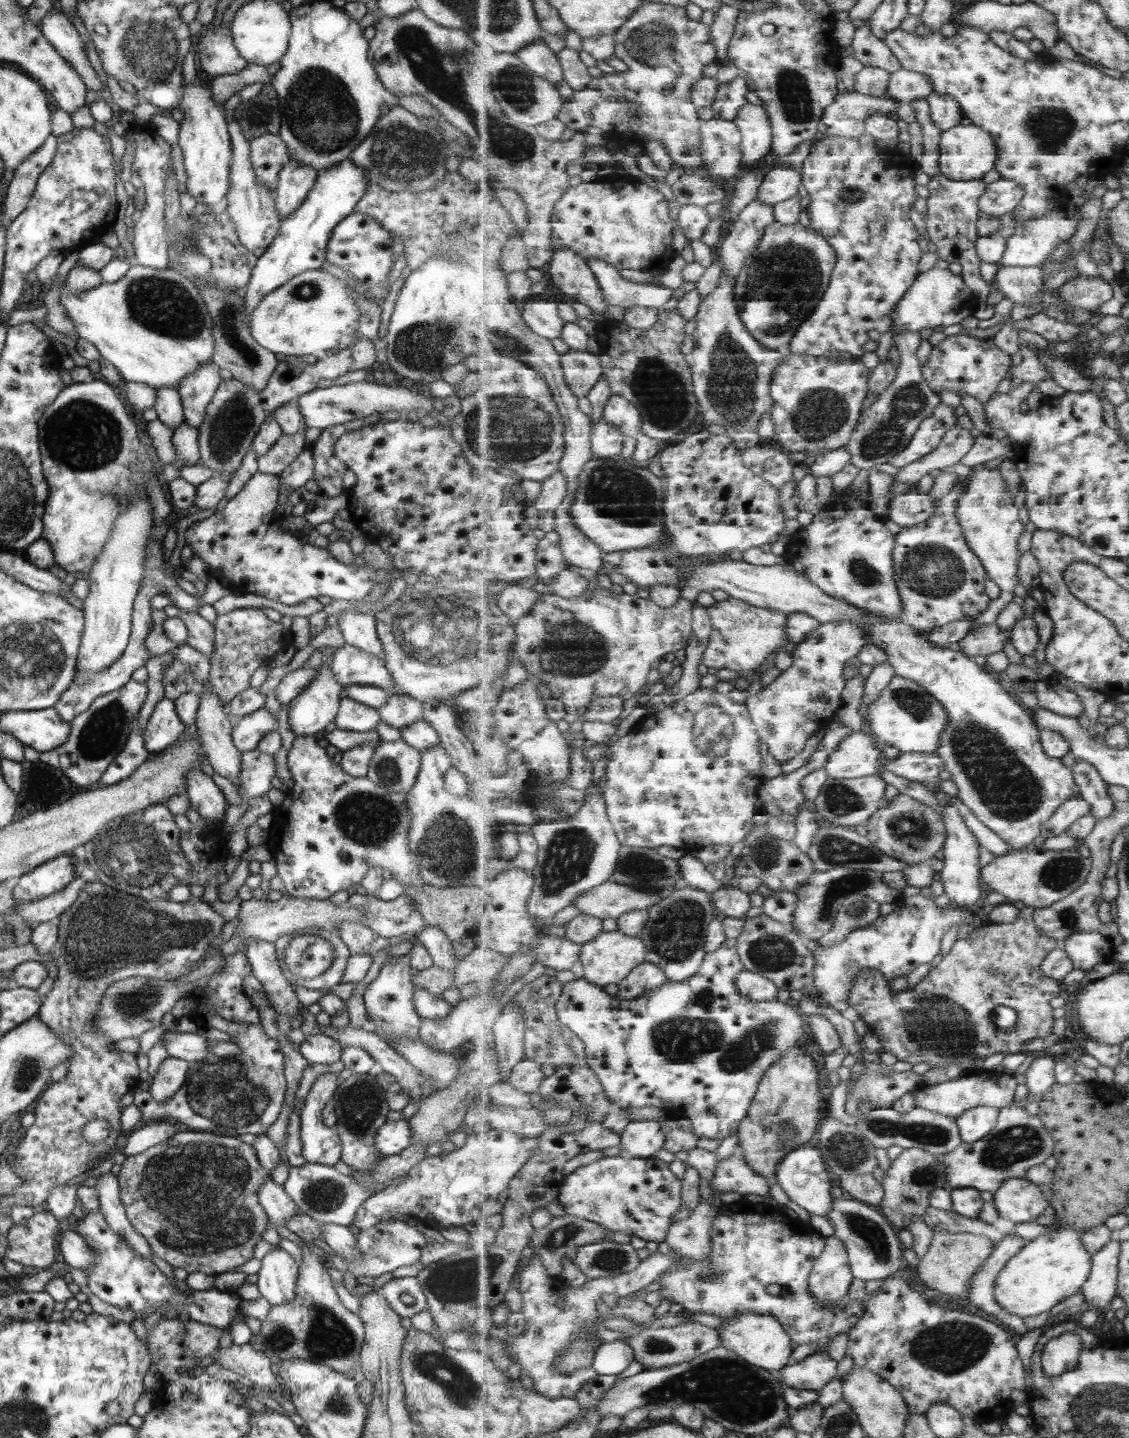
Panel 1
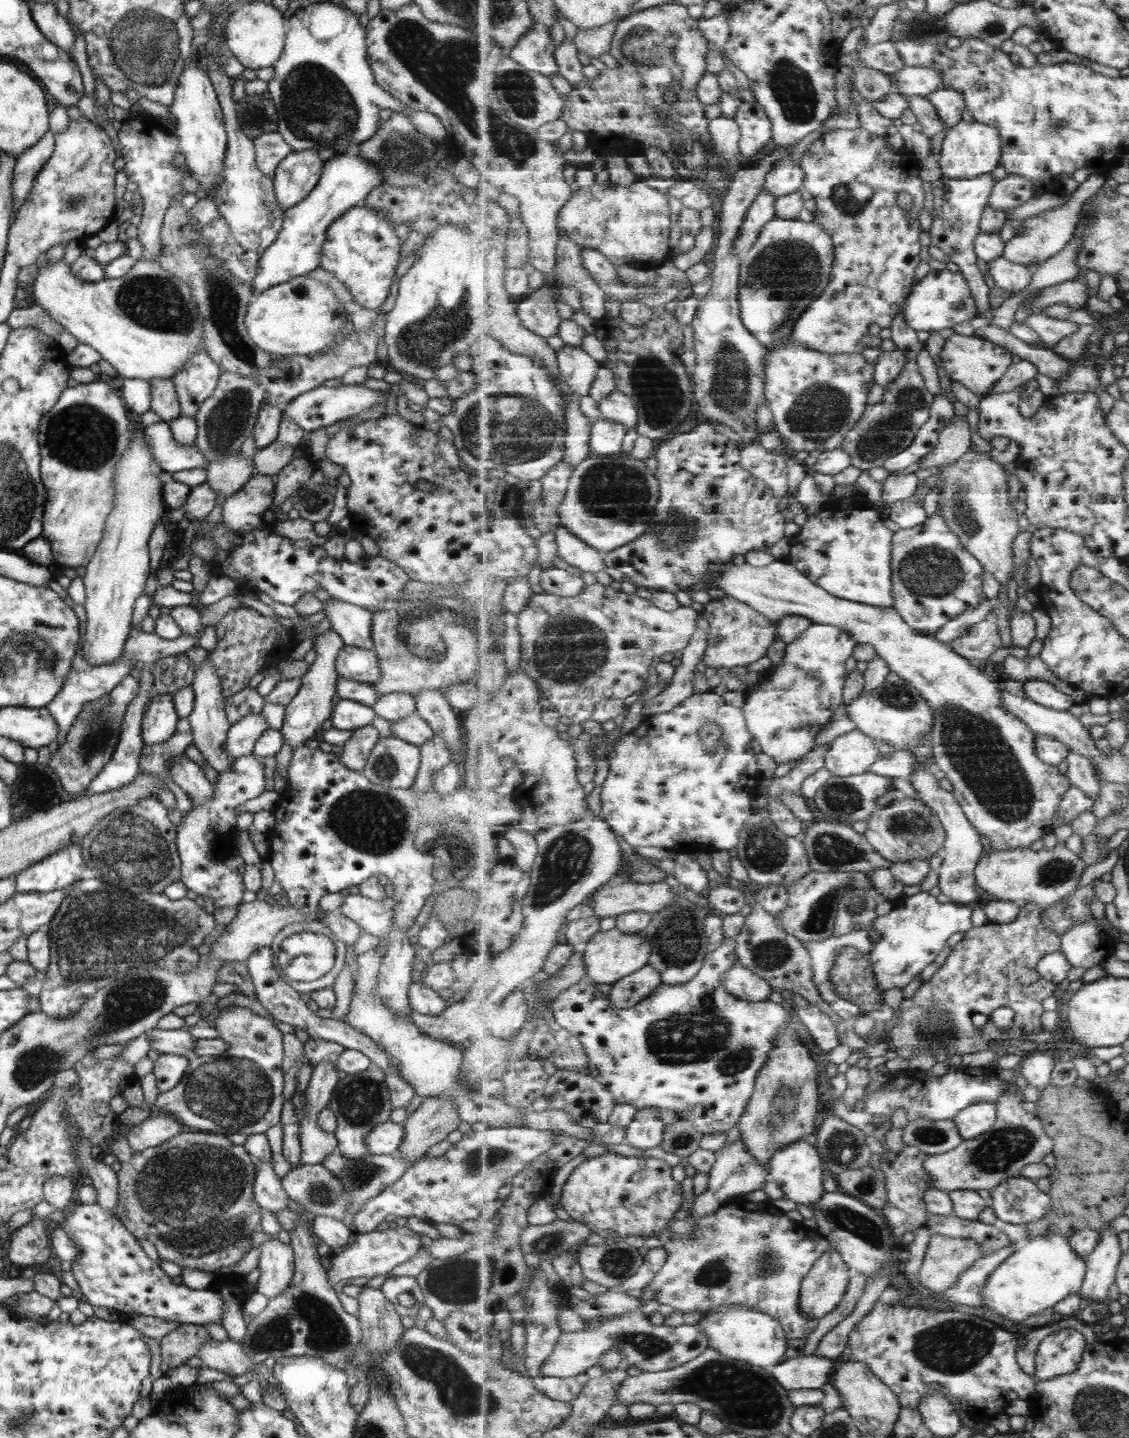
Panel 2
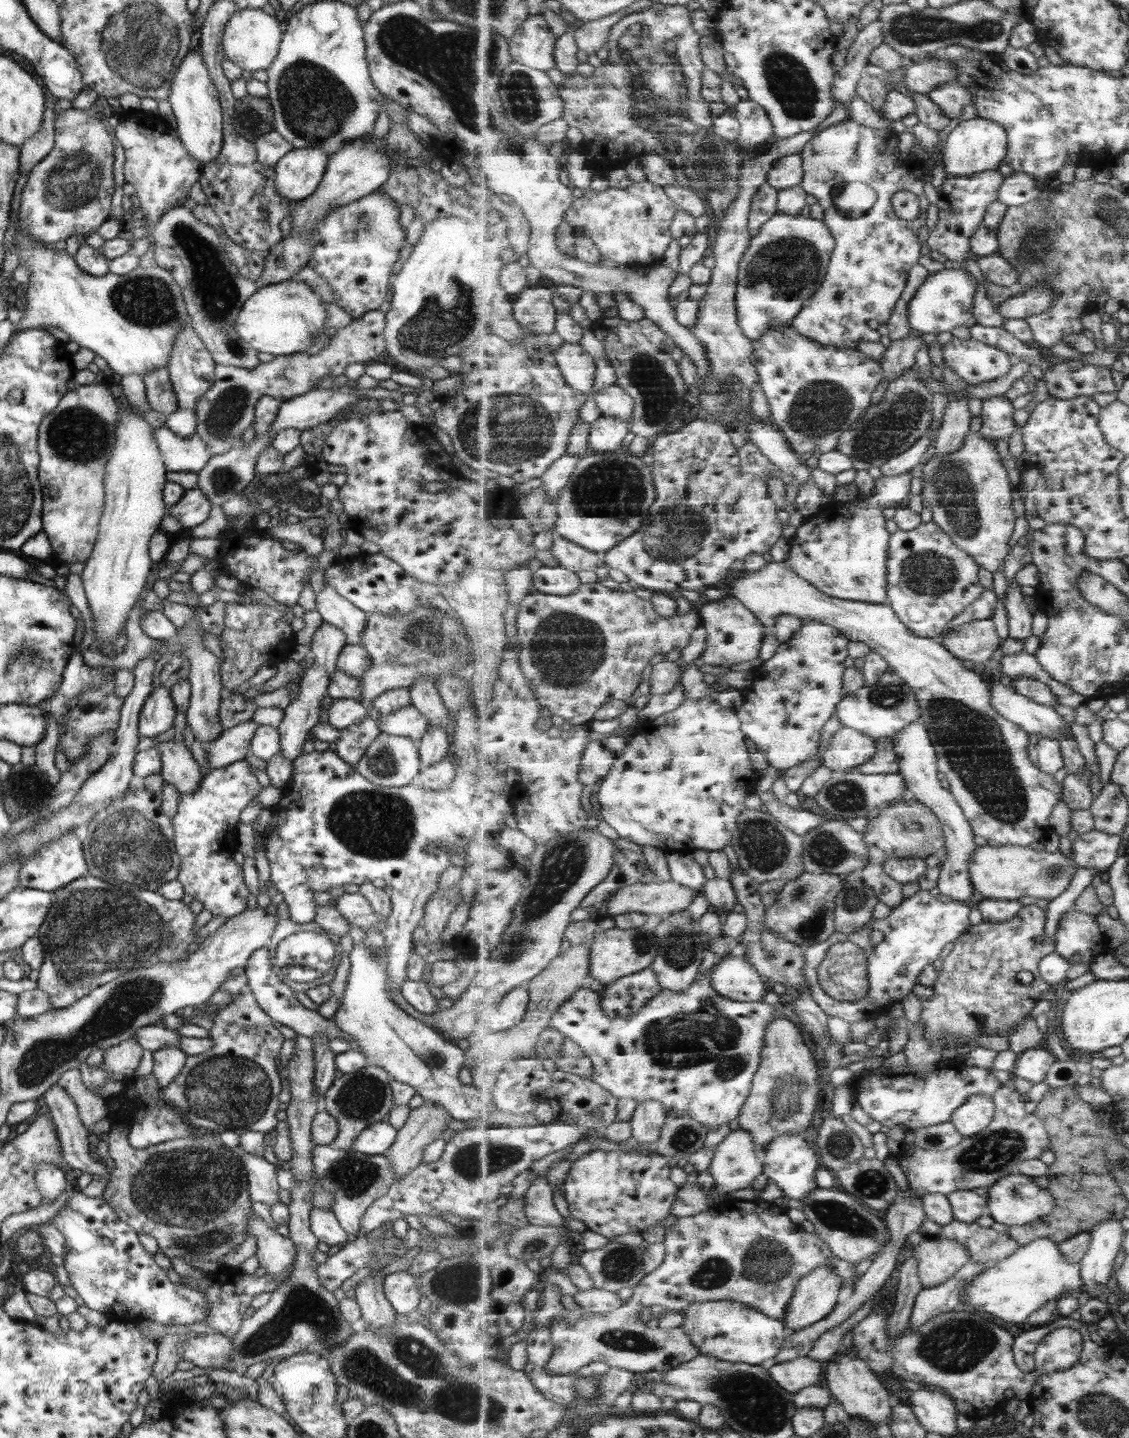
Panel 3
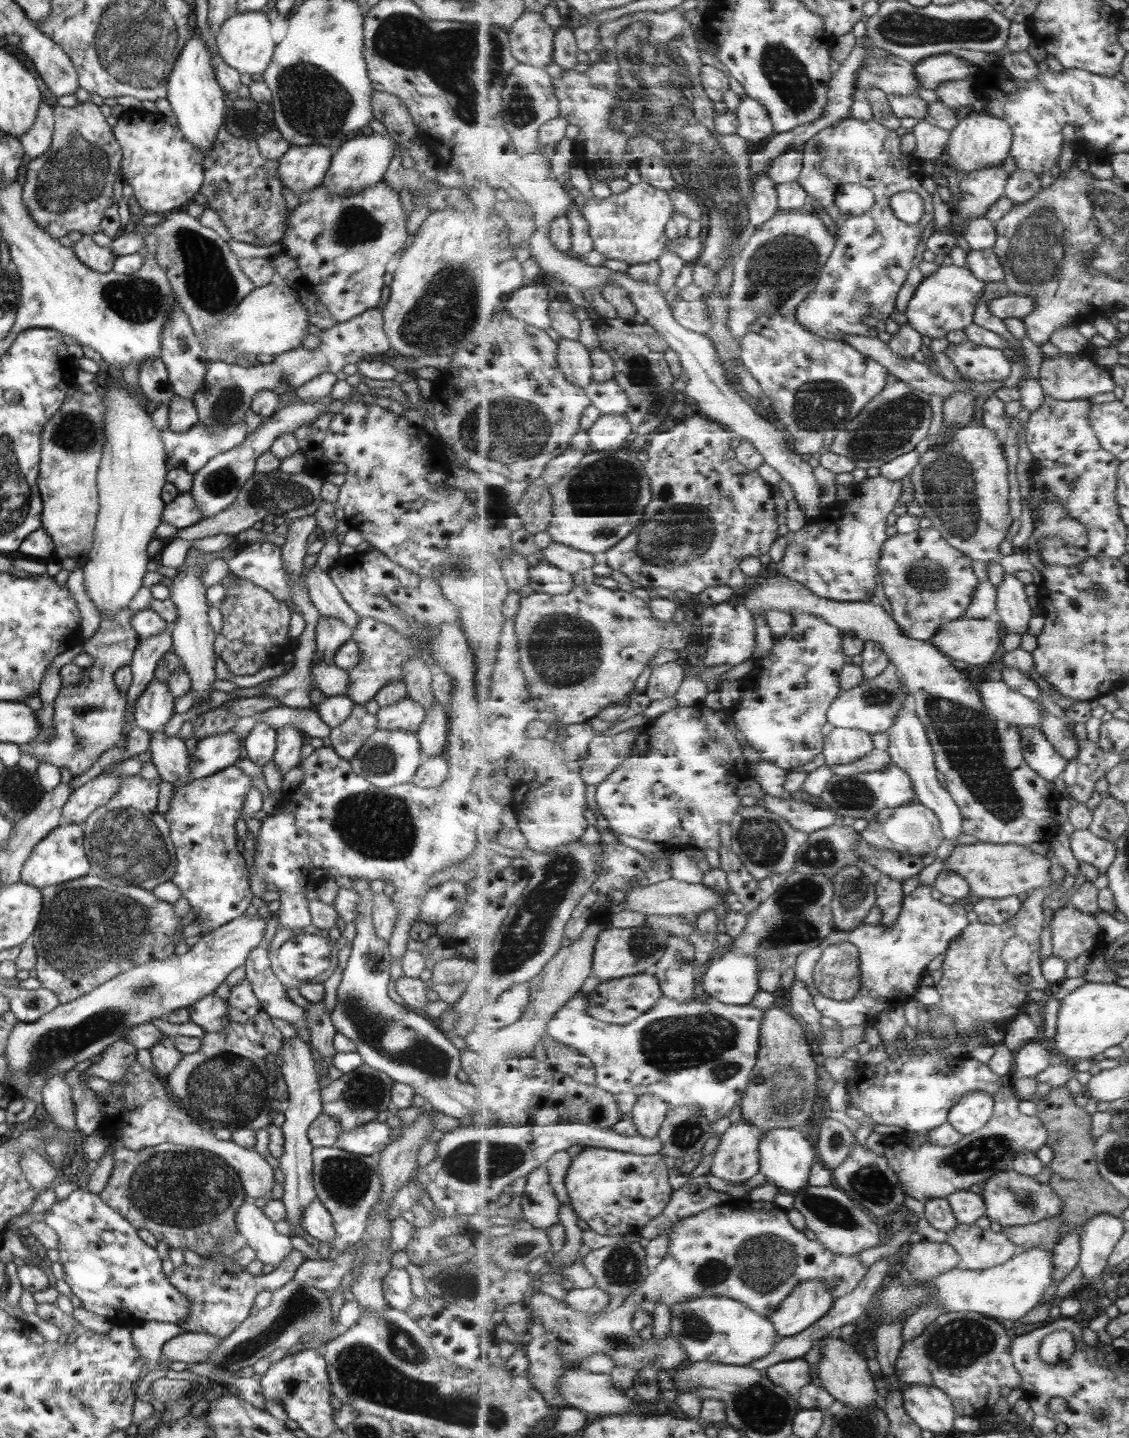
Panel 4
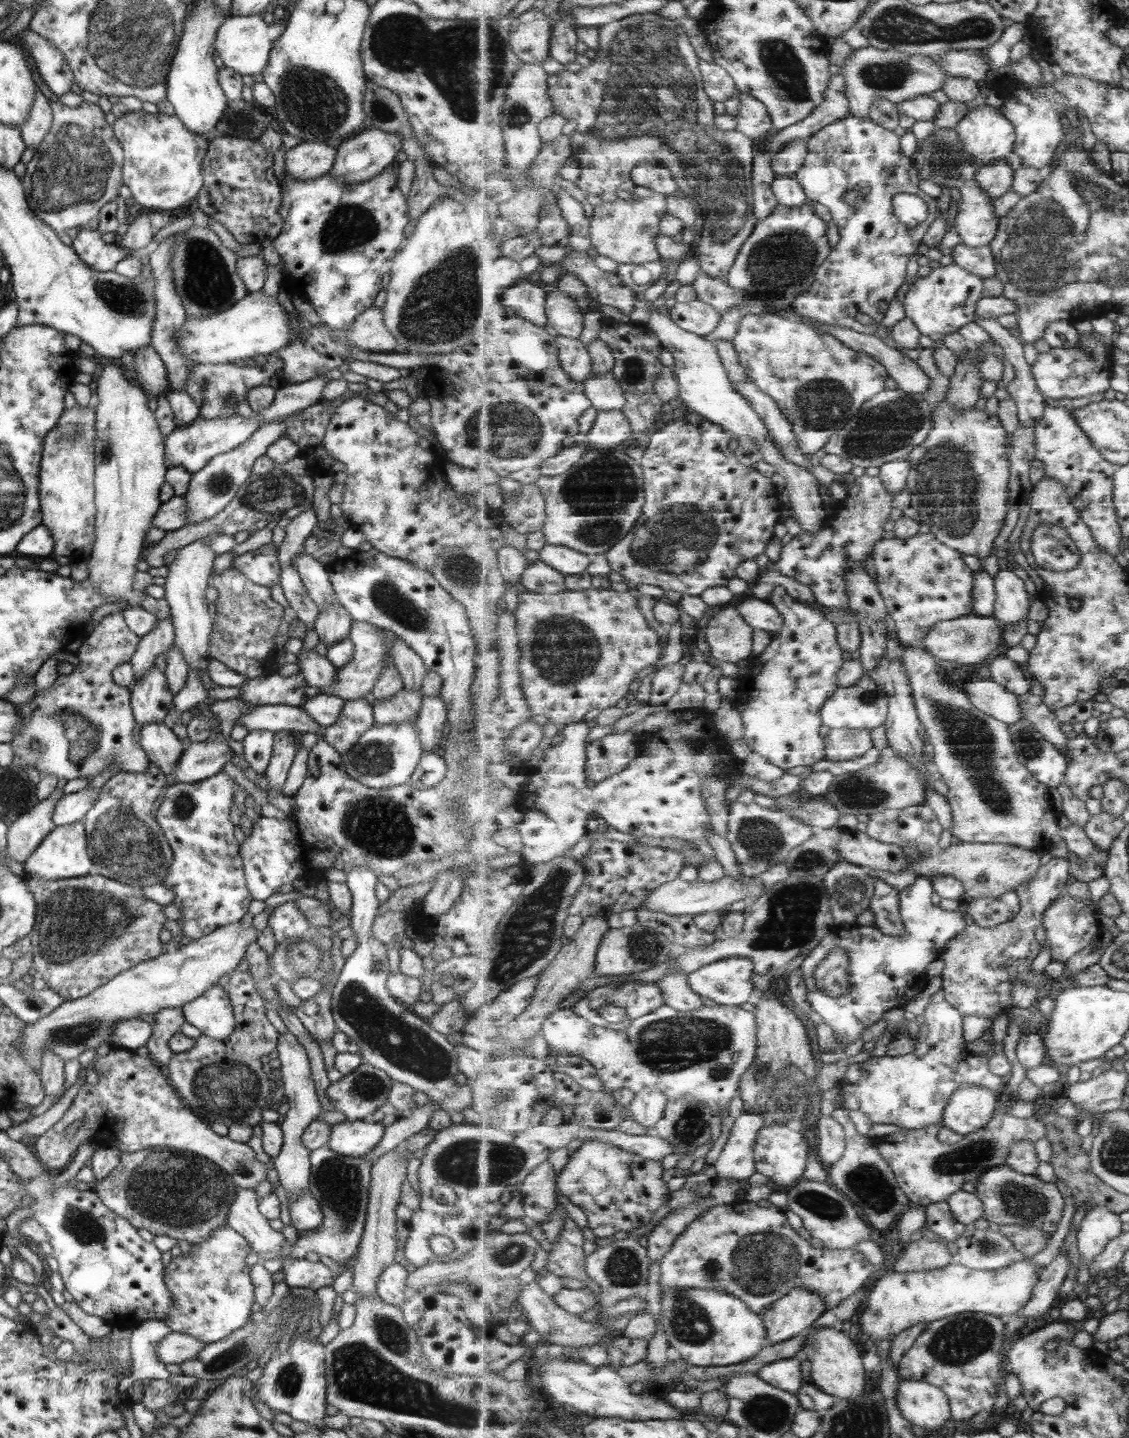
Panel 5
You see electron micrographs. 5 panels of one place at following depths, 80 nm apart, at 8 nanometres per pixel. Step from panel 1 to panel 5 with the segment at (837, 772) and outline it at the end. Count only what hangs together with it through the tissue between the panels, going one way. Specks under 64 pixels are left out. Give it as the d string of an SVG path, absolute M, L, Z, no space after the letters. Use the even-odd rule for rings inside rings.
M831 729L824 741L826 758L835 762L856 759L873 748L871 730L867 729Z

